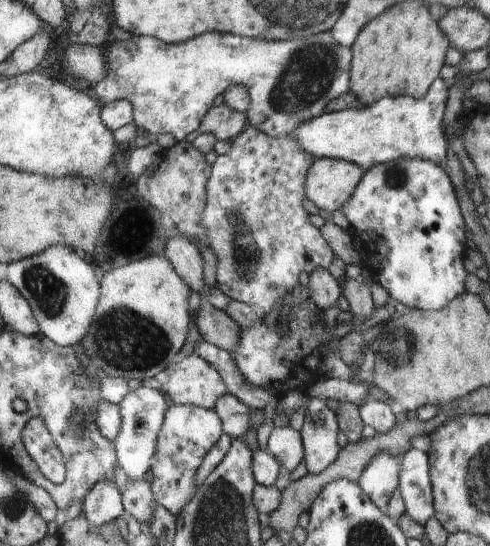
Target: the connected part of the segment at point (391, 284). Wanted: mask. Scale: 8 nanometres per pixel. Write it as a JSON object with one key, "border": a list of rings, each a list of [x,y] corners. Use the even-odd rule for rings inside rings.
{"border":[[[397,158],[395,161],[376,165],[364,174],[358,184],[358,188],[356,188],[350,200],[343,206],[342,212],[350,224],[352,233],[358,236],[360,242],[362,242],[364,255],[362,268],[370,272],[372,281],[378,281],[386,289],[393,303],[401,302],[411,309],[437,311],[447,307],[459,294],[468,293],[467,278],[473,275],[468,273],[468,249],[471,245],[468,239],[468,225],[464,218],[463,207],[460,206],[459,191],[456,190],[455,182],[450,180],[450,176],[446,174],[443,167],[438,163],[421,158]]]}

